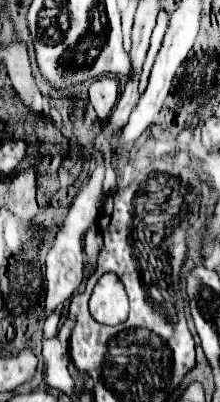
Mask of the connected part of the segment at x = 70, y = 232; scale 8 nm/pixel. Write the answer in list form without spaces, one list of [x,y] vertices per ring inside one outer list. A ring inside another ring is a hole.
[[[100,163],[96,167],[96,171],[92,173],[90,181],[74,197],[70,213],[68,213],[62,229],[58,231],[58,235],[54,239],[54,247],[48,253],[48,259],[46,259],[46,309],[48,311],[56,309],[58,305],[64,305],[64,301],[72,297],[72,293],[76,291],[76,287],[84,279],[84,241],[82,241],[82,237],[86,235],[88,227],[98,217],[96,203],[102,195],[102,181],[104,181],[104,165]]]

